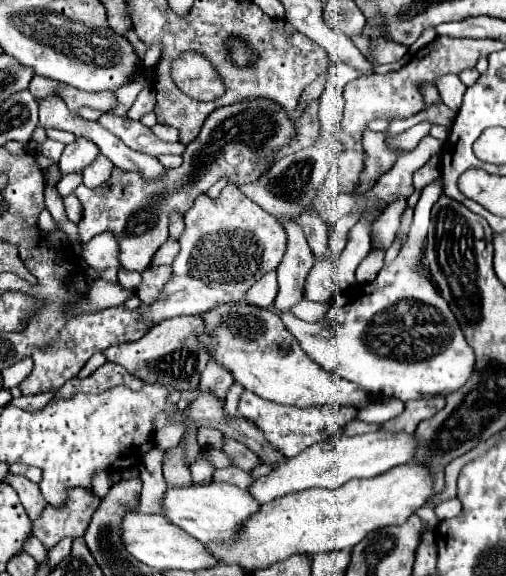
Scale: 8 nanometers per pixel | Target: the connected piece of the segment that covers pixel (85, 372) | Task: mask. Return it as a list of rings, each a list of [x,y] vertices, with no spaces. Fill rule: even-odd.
[[[97,352],[97,354],[93,354],[91,358],[89,358],[89,362],[83,366],[83,370],[79,372],[79,376],[89,376],[91,372],[95,372],[101,364],[105,364],[107,360],[105,360],[105,354],[103,352]]]

